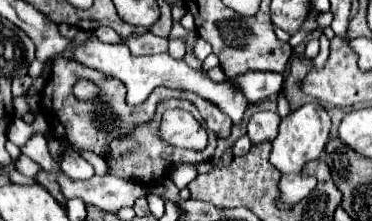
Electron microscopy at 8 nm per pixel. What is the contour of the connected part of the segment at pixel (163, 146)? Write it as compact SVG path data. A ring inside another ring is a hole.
M162 103L161 106L158 105L158 111L156 111L156 115L154 115L152 121L134 128L126 139L112 141L110 145L111 153L106 158L108 165L110 165L110 173L112 175L122 177L122 179L140 181L140 183L148 185L152 181L162 179L162 175L166 175L178 163L200 163L200 161L208 161L214 155L216 139L218 137L210 129L207 130L208 144L206 145L206 149L202 149L202 151L180 149L162 141L160 135L158 135L158 125L160 125L160 119L162 119L162 111L160 109L164 111ZM117 153L122 154L117 156Z

